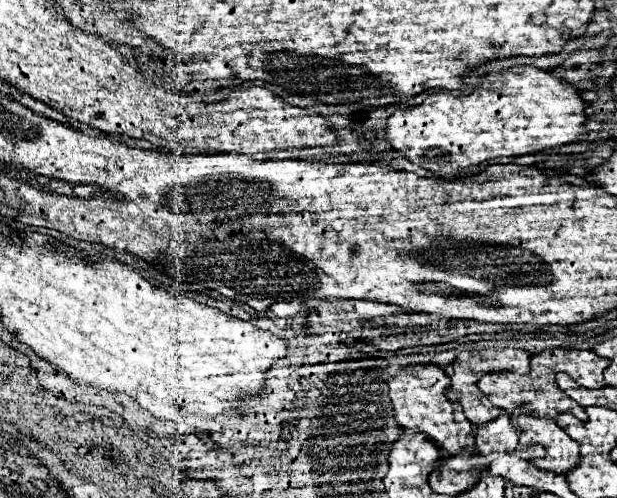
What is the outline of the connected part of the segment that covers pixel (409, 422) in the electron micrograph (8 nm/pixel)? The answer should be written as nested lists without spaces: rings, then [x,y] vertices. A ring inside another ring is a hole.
[[[415,365],[405,367],[399,375],[389,377],[389,395],[395,407],[395,419],[403,429],[411,429],[415,433],[425,433],[427,439],[435,441],[449,455],[459,455],[463,451],[477,453],[475,449],[475,433],[473,425],[465,419],[461,405],[451,403],[445,397],[445,391],[451,385],[451,379],[437,365]]]

